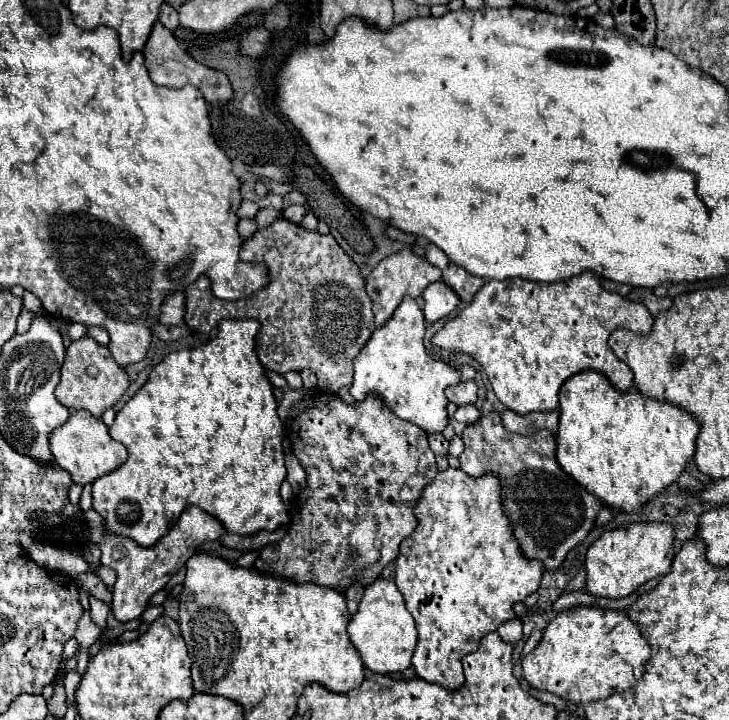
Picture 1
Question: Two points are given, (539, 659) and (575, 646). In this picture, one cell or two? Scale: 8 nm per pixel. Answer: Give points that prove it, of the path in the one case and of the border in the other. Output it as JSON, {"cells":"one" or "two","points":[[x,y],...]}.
{"cells":"one","points":[[558,655]]}

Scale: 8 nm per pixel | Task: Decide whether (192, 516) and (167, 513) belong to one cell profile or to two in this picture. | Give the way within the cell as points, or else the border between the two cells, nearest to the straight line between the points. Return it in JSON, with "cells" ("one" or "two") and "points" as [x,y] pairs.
{"cells":"two","points":[[146,547],[151,547],[163,535],[166,535],[169,529],[177,522],[183,509],[189,505],[200,507],[209,515],[219,519],[226,532]]}

